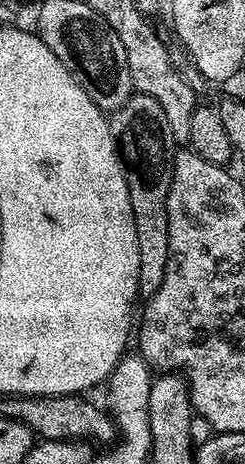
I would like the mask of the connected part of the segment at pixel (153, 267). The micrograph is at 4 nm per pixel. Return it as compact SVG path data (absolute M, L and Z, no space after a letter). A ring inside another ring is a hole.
M133 93L122 108L110 118L116 145L126 167L130 208L134 212L134 228L138 232L138 288L139 297L147 300L162 288L166 264L170 256L170 228L168 227L168 193L178 143L170 132L170 120L162 112L162 104L154 96Z

